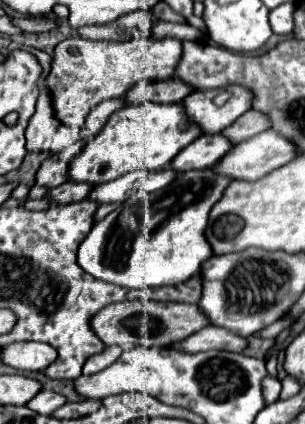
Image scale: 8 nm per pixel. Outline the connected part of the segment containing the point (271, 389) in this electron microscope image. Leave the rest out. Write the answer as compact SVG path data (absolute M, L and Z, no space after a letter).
M266 376L262 380L262 394L264 394L264 402L266 404L276 402L278 394L280 394L280 380L274 378L274 376Z

